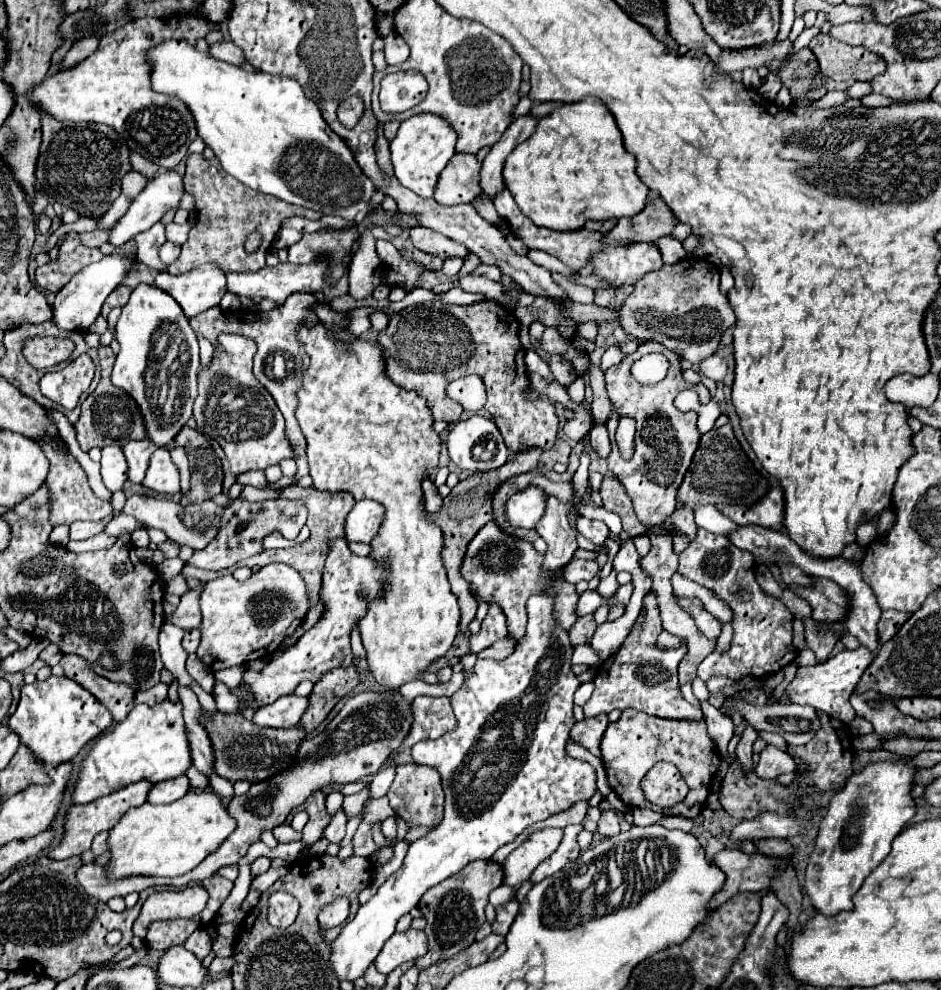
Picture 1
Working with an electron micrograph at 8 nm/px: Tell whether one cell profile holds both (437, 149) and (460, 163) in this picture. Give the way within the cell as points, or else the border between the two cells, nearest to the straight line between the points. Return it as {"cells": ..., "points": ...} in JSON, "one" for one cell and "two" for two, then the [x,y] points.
{"cells":"two","points":[[433,197],[435,186],[437,185],[441,172],[445,169],[445,166],[447,166],[449,160],[456,153]]}

